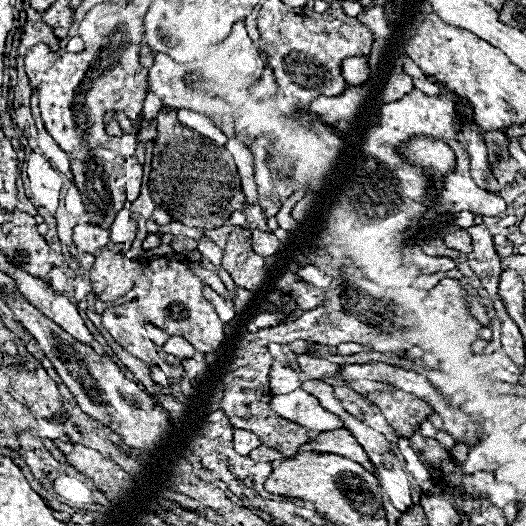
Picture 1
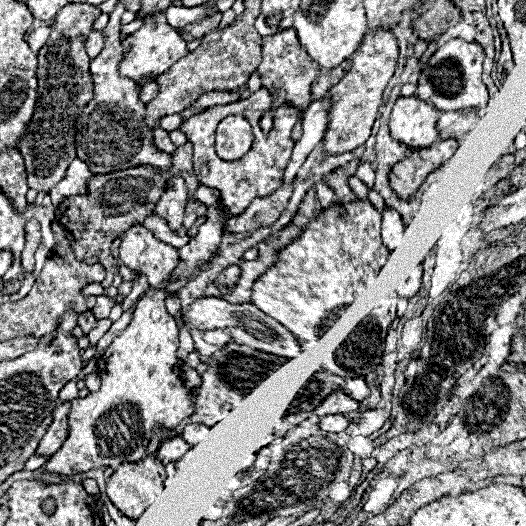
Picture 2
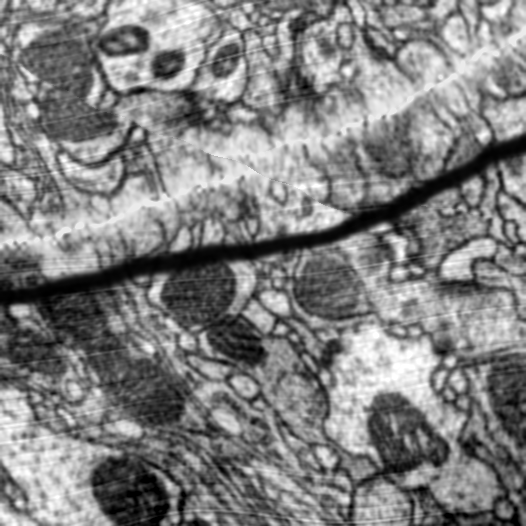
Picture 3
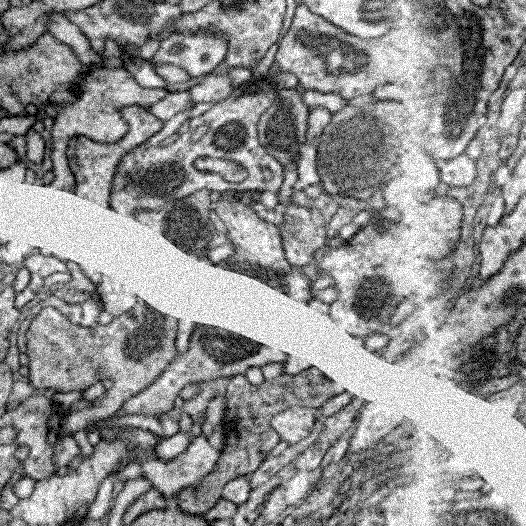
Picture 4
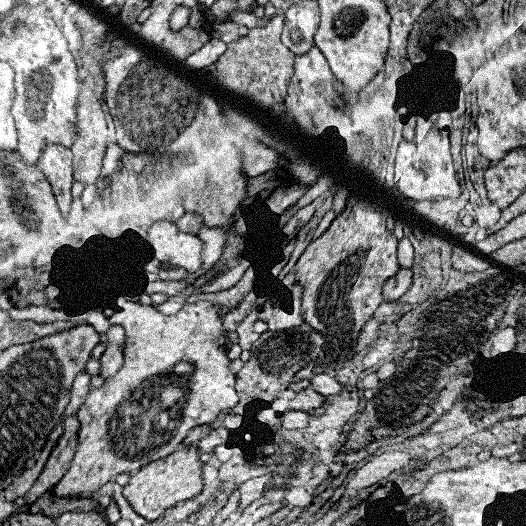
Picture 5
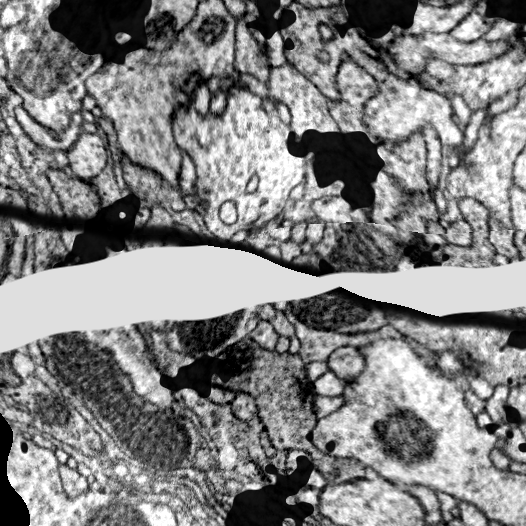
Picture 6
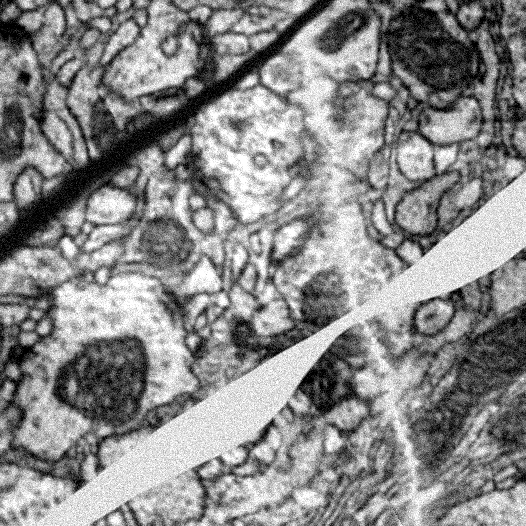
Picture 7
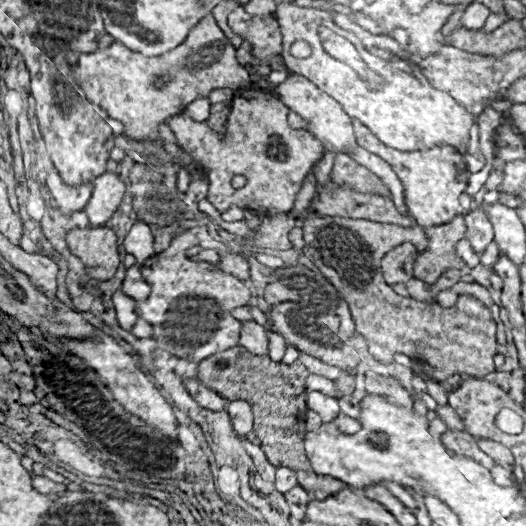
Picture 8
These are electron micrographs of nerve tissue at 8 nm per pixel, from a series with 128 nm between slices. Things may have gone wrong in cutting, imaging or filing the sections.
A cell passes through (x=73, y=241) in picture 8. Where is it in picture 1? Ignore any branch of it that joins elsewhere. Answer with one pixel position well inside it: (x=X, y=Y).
(x=113, y=275)

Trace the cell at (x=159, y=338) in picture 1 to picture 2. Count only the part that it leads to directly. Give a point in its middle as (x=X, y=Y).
(x=391, y=228)

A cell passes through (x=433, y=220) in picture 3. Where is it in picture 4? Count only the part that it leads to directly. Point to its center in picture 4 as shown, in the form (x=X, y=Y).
(x=80, y=283)

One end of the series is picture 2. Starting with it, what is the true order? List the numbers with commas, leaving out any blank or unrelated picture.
2, 5, 7, 3, 6, 8, 4, 1

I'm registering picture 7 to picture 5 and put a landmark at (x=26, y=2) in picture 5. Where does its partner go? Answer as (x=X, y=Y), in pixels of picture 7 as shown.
(x=6, y=5)

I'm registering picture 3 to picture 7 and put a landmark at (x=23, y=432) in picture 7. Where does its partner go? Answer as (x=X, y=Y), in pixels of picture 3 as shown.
(x=472, y=489)

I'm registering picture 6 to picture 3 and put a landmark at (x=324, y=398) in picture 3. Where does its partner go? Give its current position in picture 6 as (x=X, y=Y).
(x=314, y=401)

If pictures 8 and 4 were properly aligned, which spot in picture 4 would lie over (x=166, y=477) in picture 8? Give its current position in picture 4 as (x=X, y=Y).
(x=373, y=461)

